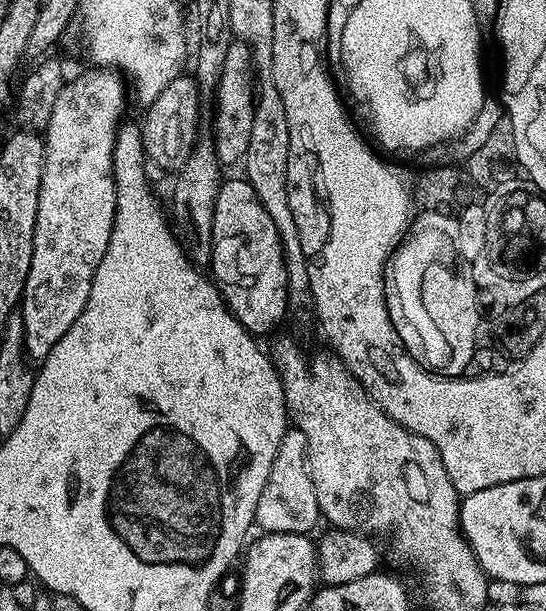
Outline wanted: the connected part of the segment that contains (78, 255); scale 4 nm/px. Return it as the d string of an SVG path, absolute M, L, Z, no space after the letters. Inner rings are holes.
M107 66L92 67L92 72L79 76L76 80L68 79L64 83L61 94L57 94L57 102L53 106L53 114L49 114L49 122L45 129L43 141L43 173L41 174L41 190L37 202L37 222L33 234L33 258L29 262L29 274L25 278L23 287L23 299L21 301L21 315L23 318L23 350L28 357L31 356L35 362L41 362L61 342L61 337L77 322L81 310L85 310L85 302L89 302L89 290L93 286L93 274L97 274L97 266L101 258L105 258L105 246L109 246L111 231L115 225L115 179L113 178L113 146L119 133L119 126L124 119L123 103L129 100L129 92L125 87L125 80L118 71Z

